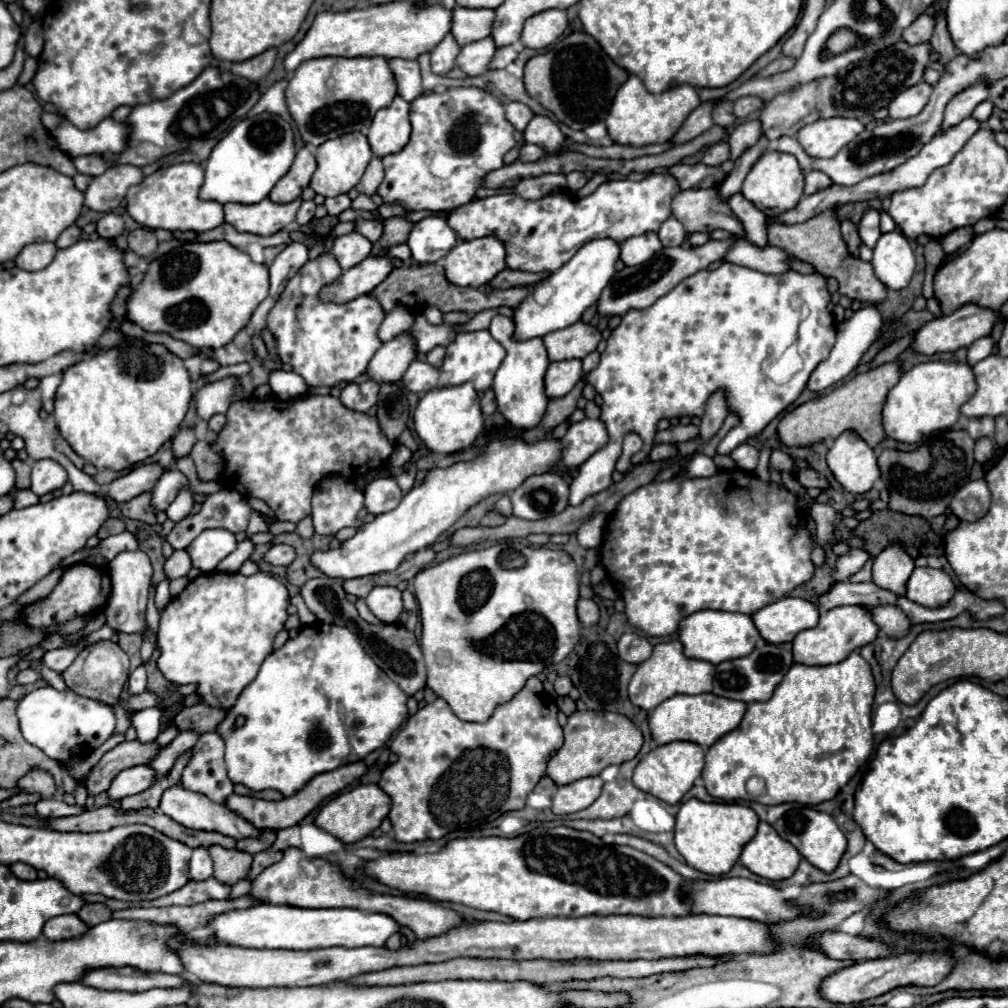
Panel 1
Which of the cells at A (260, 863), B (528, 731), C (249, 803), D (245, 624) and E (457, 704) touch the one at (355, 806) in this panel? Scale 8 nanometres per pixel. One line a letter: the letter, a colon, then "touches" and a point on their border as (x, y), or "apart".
A: apart
B: touches (387, 795)
C: touches (333, 795)
D: apart
E: apart

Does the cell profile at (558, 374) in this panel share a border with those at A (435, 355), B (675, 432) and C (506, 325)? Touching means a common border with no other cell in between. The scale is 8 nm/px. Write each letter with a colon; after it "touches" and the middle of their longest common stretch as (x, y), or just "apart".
A: apart
B: apart
C: touches (544, 382)

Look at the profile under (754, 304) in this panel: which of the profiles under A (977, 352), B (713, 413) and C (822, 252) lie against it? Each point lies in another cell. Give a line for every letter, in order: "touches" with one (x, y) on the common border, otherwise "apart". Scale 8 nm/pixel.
A: apart
B: touches (711, 394)
C: touches (822, 275)

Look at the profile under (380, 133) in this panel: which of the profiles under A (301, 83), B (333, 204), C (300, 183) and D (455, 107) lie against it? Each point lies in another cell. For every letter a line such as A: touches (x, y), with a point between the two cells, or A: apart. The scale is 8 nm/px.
A: touches (376, 111)
B: apart
C: apart
D: touches (409, 136)

